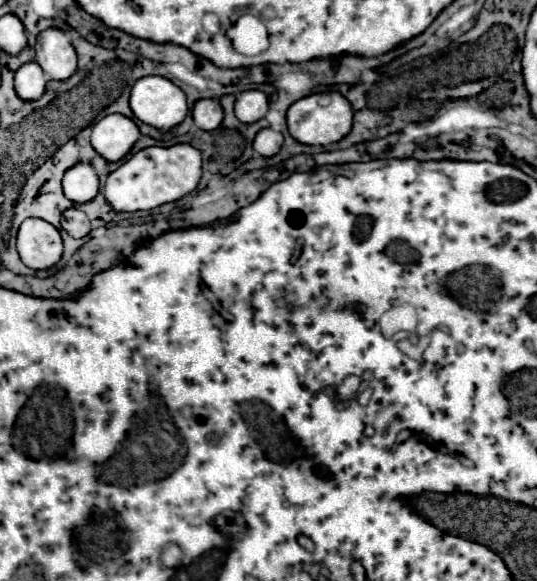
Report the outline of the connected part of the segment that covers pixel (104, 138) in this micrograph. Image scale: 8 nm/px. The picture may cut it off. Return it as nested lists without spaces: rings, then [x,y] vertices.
[[[109,114],[93,126],[91,144],[109,162],[121,160],[139,138],[135,122],[123,114]]]

